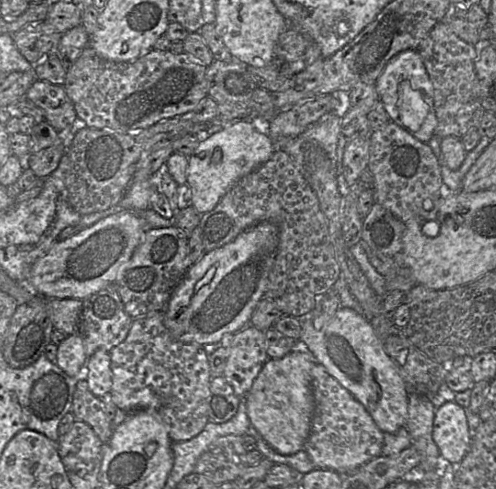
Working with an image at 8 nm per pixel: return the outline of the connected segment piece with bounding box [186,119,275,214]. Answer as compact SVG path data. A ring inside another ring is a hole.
M249 119L231 123L199 142L188 156L186 184L190 190L190 203L200 214L211 211L223 195L242 177L267 162L275 152L272 139L257 131Z

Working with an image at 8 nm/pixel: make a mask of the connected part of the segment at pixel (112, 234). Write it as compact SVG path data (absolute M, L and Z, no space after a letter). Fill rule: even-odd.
M122 210L87 228L80 229L63 241L56 241L47 253L32 265L29 271L29 287L44 299L74 298L83 301L108 286L113 286L115 282L121 279L121 274L144 233L148 229L152 229L152 227L147 227L144 219L136 217L136 211L142 210Z

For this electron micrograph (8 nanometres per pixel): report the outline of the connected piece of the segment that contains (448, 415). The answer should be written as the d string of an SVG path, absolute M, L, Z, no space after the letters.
M455 401L440 406L435 413L432 436L440 455L451 464L459 464L472 444L467 409Z

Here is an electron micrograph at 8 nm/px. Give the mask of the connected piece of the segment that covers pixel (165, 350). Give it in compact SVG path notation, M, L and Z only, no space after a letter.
M164 311L133 319L127 337L110 352L112 387L110 395L116 407L127 413L145 411L166 426L173 443L190 440L209 422L210 373L208 354L199 344L185 344L174 339L164 325Z

